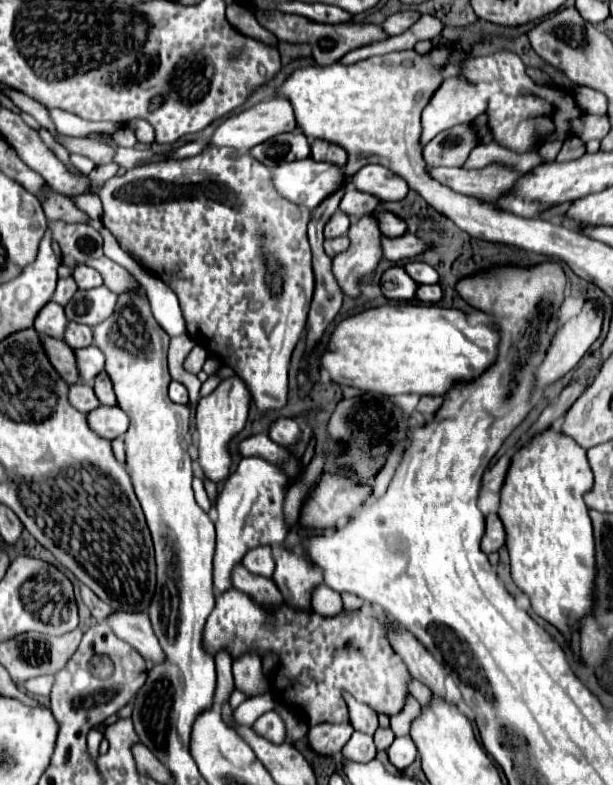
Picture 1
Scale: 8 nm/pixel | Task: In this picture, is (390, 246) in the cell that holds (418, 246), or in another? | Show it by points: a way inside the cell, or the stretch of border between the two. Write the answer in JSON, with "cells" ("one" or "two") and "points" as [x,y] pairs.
{"cells":"one","points":[[405,250]]}

